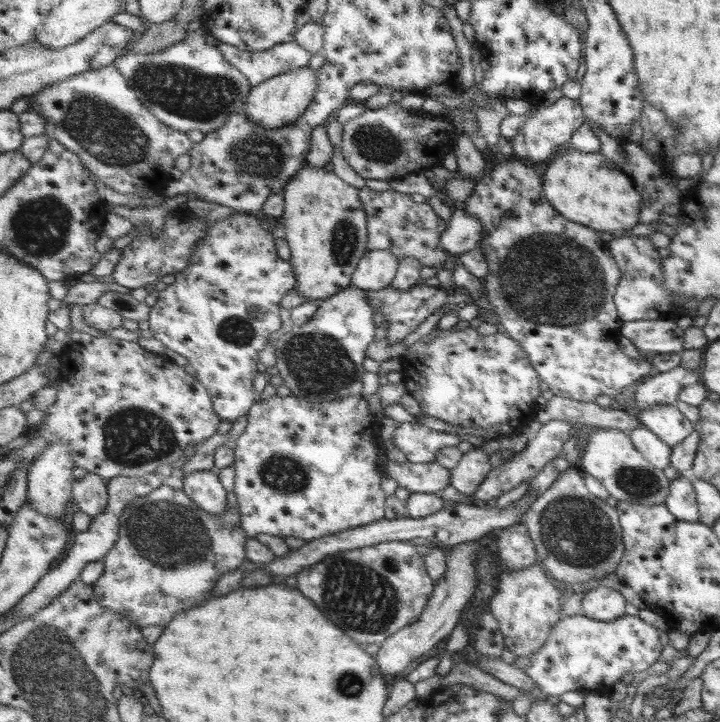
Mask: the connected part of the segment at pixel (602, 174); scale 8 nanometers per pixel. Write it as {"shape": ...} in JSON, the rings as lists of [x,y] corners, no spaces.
{"shape":[[[569,146],[559,149],[541,176],[543,198],[565,220],[595,231],[618,234],[633,228],[639,219],[639,194],[628,172],[600,153],[584,153]]]}

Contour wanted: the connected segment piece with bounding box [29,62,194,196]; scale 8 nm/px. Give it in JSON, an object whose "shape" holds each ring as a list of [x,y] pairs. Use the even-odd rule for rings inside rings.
{"shape":[[[114,62],[45,87],[30,97],[29,110],[47,120],[47,135],[77,153],[89,171],[118,193],[147,196],[147,188],[163,194],[175,160],[194,145],[189,134],[166,125],[140,102]]]}

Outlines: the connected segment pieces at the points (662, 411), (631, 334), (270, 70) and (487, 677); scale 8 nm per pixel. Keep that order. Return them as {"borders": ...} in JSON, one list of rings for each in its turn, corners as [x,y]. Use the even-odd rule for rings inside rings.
{"borders":[[[[674,405],[649,406],[647,410],[636,412],[635,418],[649,429],[665,445],[675,446],[693,431],[692,423]]],[[[633,320],[621,322],[623,336],[641,353],[671,354],[682,348],[683,331],[673,320]]],[[[297,42],[279,44],[268,51],[244,51],[226,43],[220,45],[225,59],[237,67],[252,86],[257,86],[274,76],[305,68],[312,54]]],[[[461,660],[455,664],[451,672],[446,677],[443,677],[442,687],[457,686],[457,684],[469,684],[473,688],[477,688],[477,690],[497,697],[505,697],[510,701],[523,694],[521,690],[517,690],[517,688],[497,680],[489,673],[483,672],[475,665],[475,662],[467,662],[467,660]]]]}

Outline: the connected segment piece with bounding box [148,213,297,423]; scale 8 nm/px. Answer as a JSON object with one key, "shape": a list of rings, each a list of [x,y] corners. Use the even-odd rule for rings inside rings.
{"shape":[[[235,213],[209,223],[208,235],[199,251],[193,254],[191,264],[159,292],[150,312],[148,334],[188,360],[196,377],[212,395],[221,420],[231,423],[247,415],[258,401],[253,380],[262,370],[259,354],[269,336],[283,326],[281,300],[289,290],[296,289],[297,284],[293,263],[279,256],[275,236],[263,229],[258,219],[257,214]]]}

